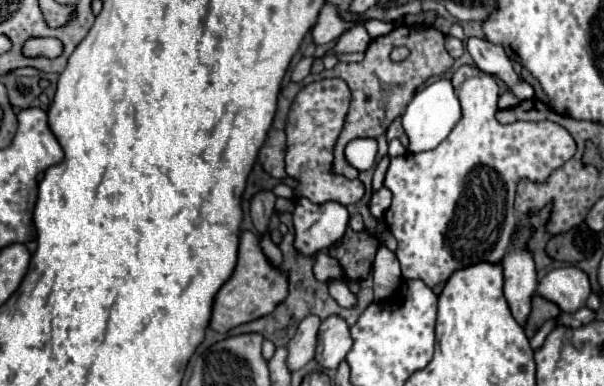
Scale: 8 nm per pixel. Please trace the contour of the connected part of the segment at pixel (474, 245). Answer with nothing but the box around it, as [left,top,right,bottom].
[385,65,575,287]

